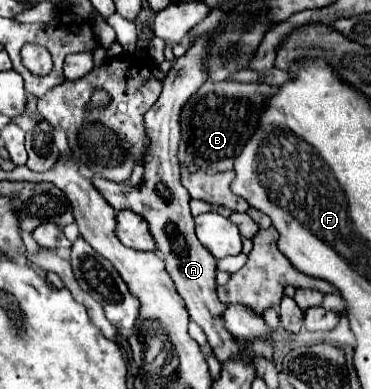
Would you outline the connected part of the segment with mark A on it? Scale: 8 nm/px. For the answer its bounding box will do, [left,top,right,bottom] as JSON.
[93,36,241,362]

